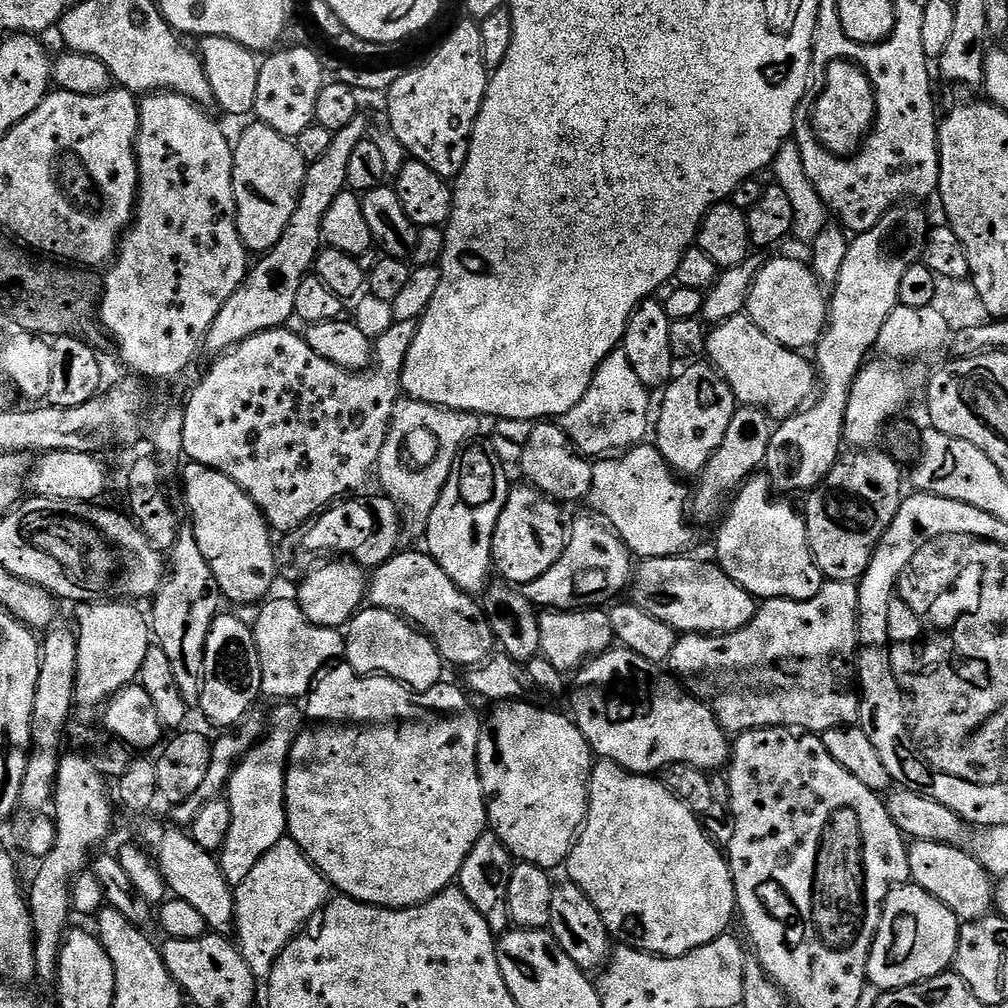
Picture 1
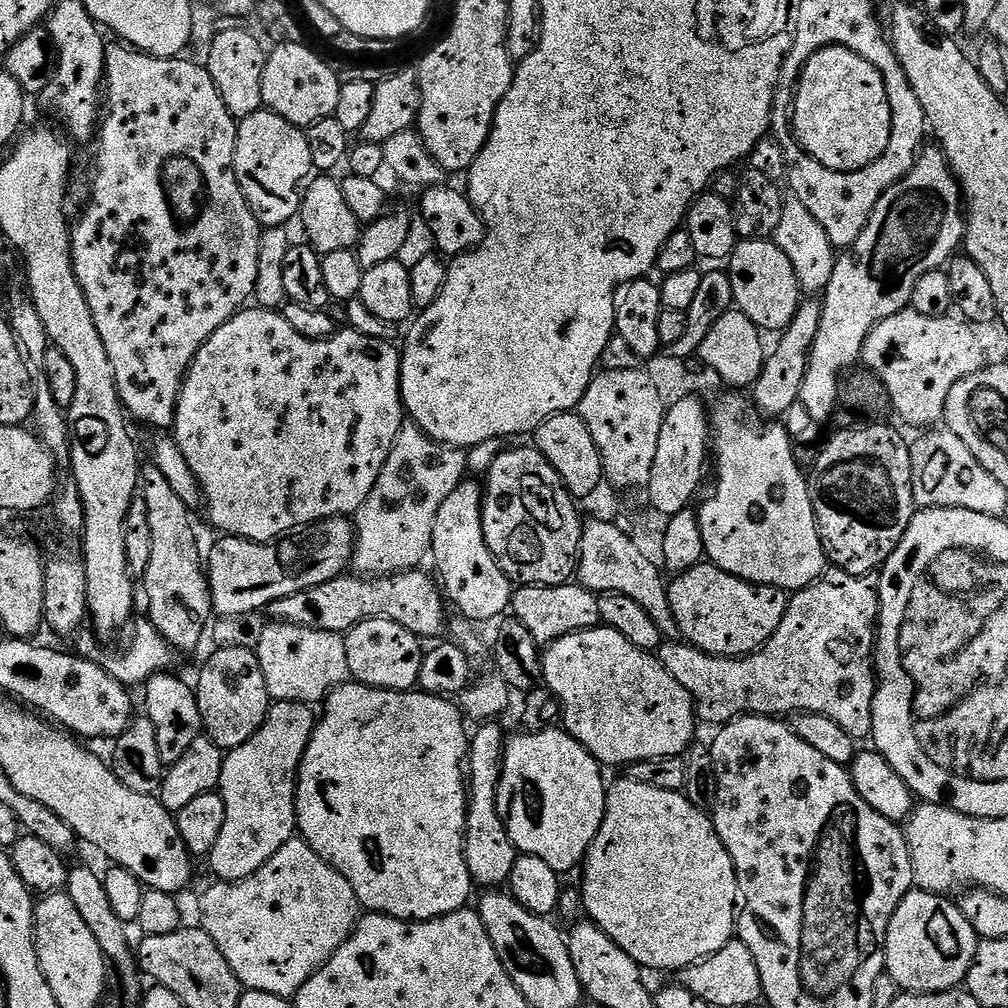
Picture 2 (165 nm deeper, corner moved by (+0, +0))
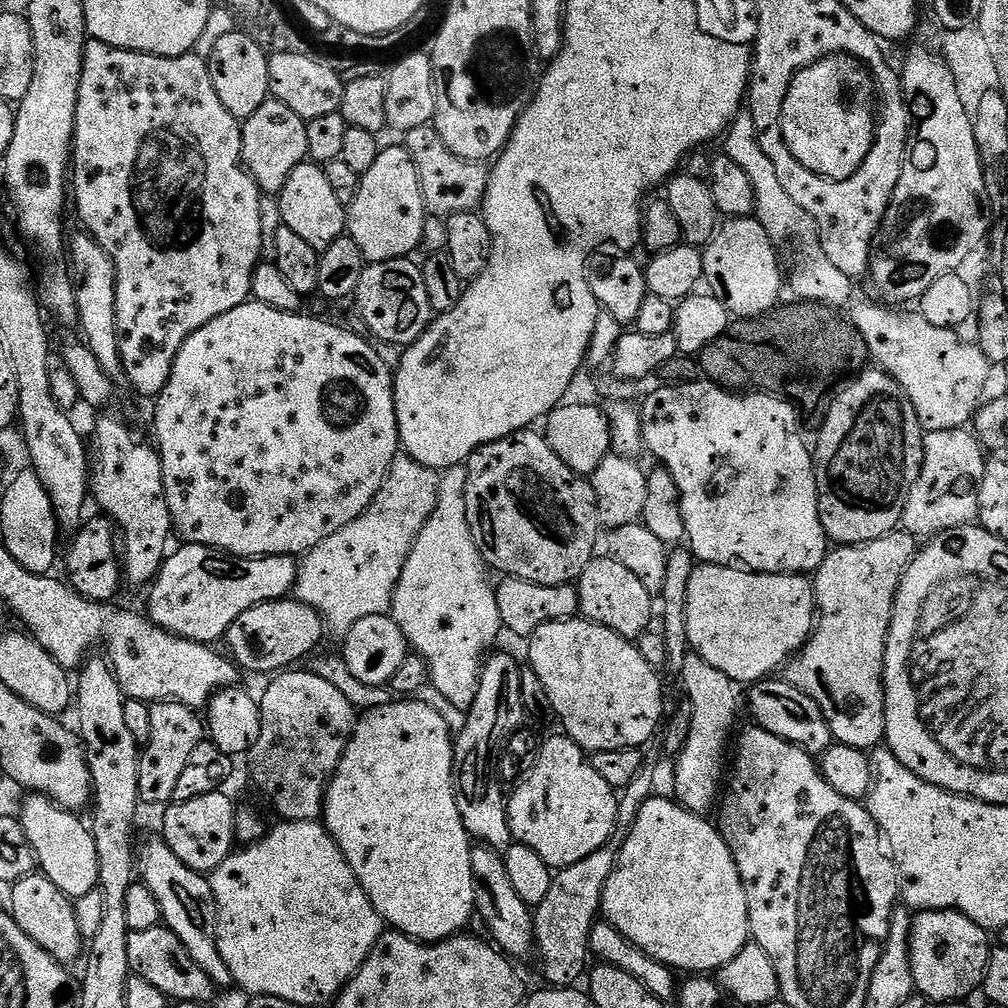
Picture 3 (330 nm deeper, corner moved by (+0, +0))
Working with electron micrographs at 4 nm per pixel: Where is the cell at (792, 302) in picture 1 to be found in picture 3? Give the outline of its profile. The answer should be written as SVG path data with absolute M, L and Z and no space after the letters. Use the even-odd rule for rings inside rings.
M754 218L747 220L725 219L717 227L712 239L703 245L704 253L704 278L703 283L708 284L707 291L718 298L726 306L726 310L733 317L747 318L750 316L762 316L765 312L771 312L781 303L780 287L785 287L786 280L780 277L780 260L776 257L777 249L772 239L766 234L766 230Z

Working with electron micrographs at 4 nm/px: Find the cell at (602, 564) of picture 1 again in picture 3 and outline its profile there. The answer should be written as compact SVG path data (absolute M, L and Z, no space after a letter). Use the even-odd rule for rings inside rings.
M693 652L685 656L680 681L686 688L687 701L692 704L692 724L684 747L675 761L677 764L673 795L684 808L702 814L711 805L715 805L722 786L722 768L724 766L725 769L726 766L726 746L728 744L729 747L732 738L730 732L738 712L739 689L736 682L723 674L722 670L710 666Z

